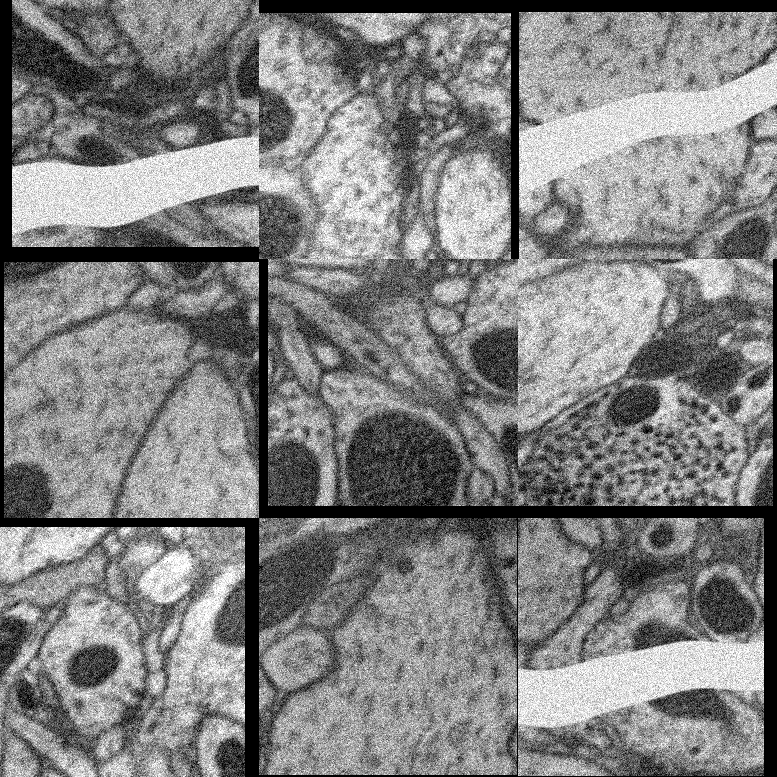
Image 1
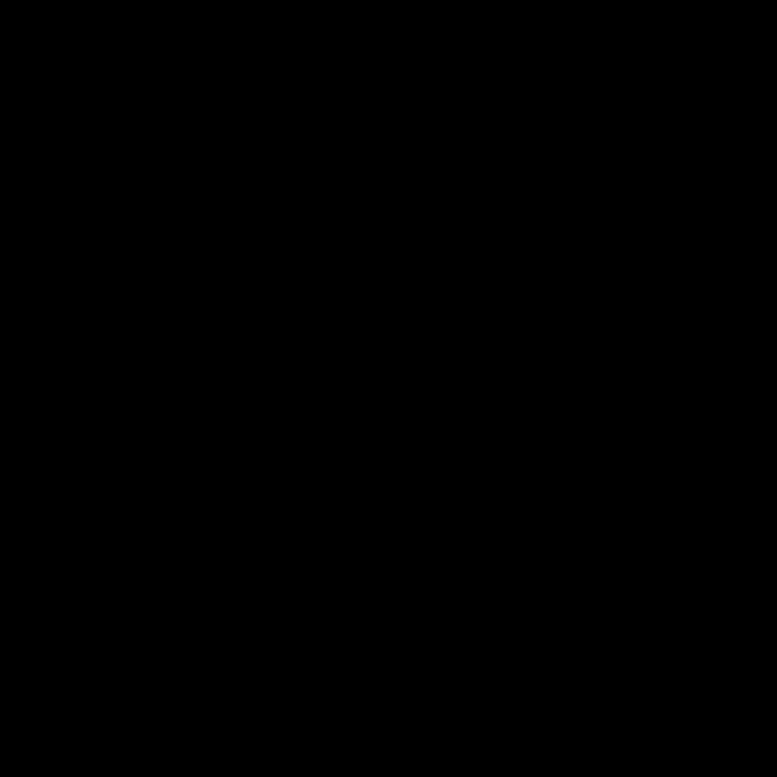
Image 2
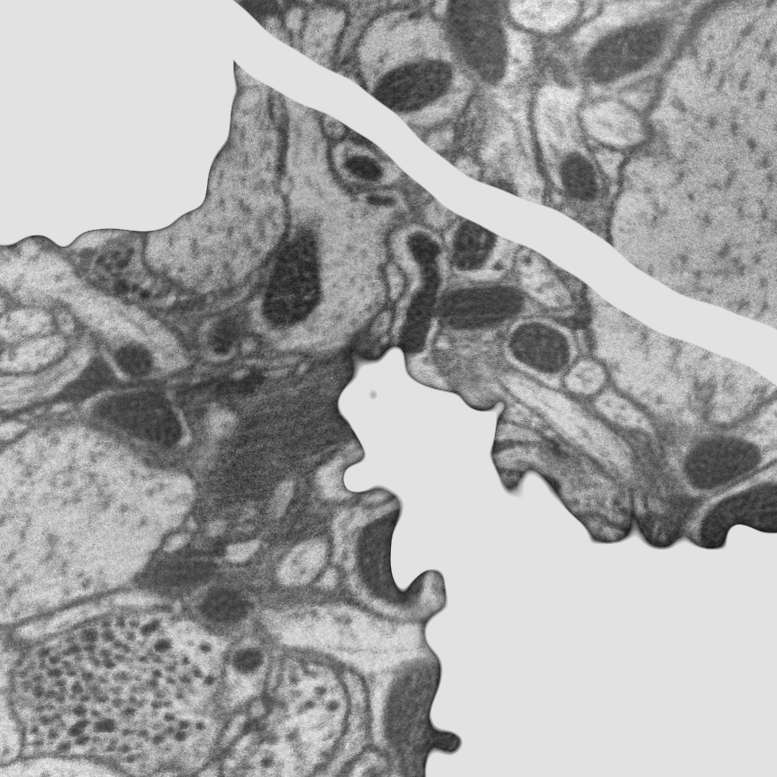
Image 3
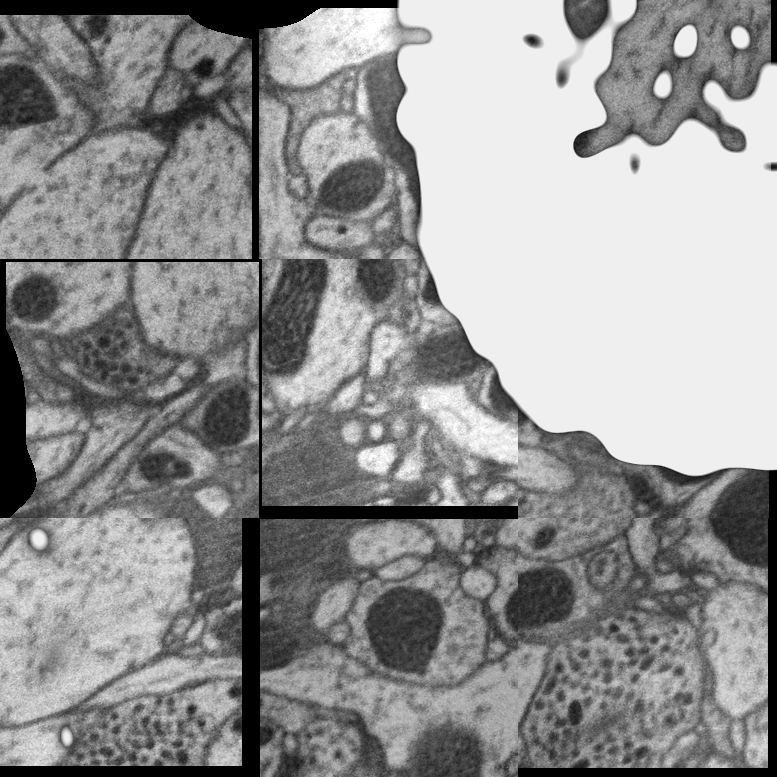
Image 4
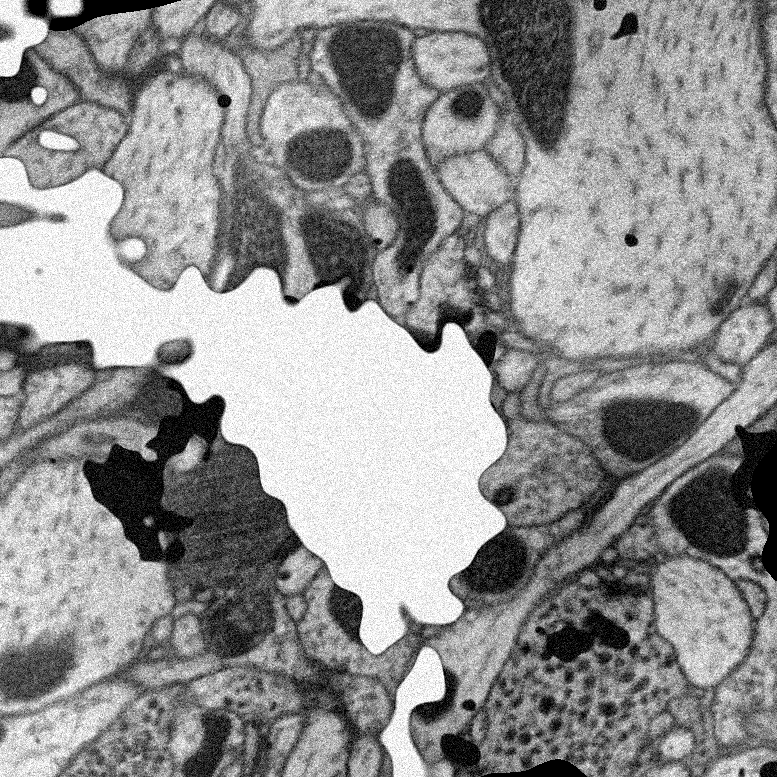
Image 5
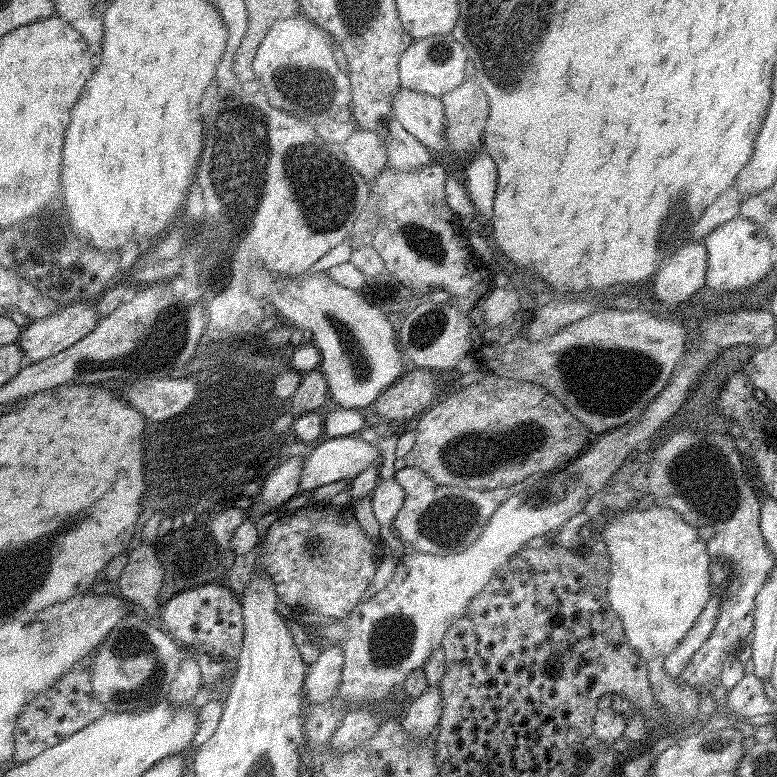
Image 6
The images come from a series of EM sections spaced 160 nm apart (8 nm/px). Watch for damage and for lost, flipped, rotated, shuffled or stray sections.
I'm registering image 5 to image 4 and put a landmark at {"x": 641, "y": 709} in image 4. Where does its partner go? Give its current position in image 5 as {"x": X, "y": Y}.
{"x": 610, "y": 692}

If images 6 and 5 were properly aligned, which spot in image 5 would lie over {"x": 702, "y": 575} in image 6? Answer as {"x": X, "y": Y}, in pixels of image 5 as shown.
{"x": 731, "y": 598}

